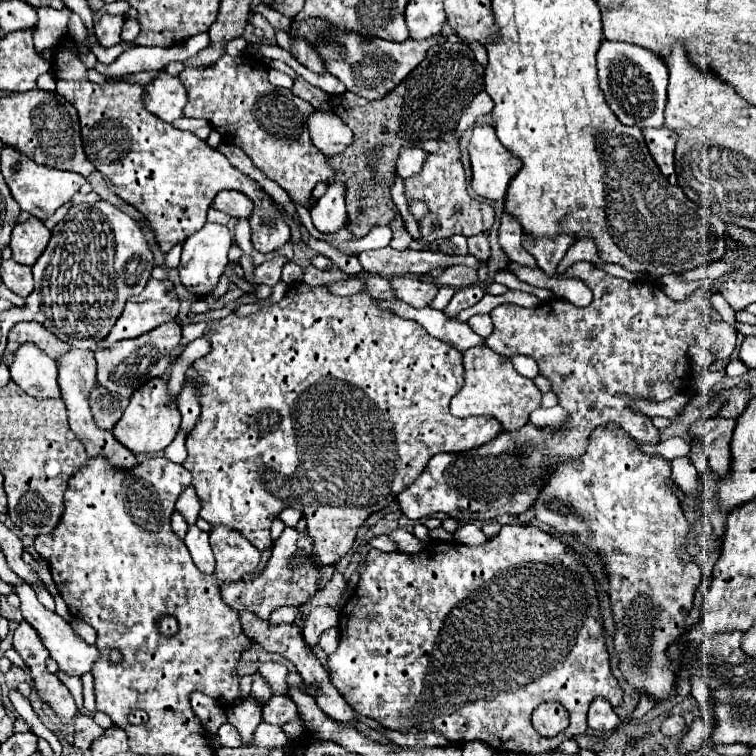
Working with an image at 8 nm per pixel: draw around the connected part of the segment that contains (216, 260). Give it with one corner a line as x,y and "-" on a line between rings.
206,222
206,226
202,226
202,230
194,232
194,236
186,238
184,248
182,248
182,260
180,260
180,280
182,284
194,292
196,296
208,294
212,292
212,288
218,284
218,278
224,272
224,266
228,264
228,250
232,246
232,232
228,226
224,224
216,224
216,222

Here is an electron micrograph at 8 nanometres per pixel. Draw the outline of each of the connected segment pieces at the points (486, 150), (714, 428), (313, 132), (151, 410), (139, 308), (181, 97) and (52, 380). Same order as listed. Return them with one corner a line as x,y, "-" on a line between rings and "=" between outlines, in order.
478,122
474,124
472,136
468,142
468,156
470,156
470,164
472,164
472,188
474,188
474,192
482,198
504,200
506,188
508,188
510,180
516,176
516,172
520,170
522,162
500,144
500,140
490,124
480,124
480,126
478,126
=
704,416
690,424
688,432
692,438
700,438
702,446
708,454
708,462
714,474
720,478
726,478
730,474
730,442
736,428
736,420
730,418
716,418
716,416
=
316,110
308,118
308,128
312,144
326,156
338,156
354,142
352,130
334,112
=
152,378
144,386
140,386
132,396
130,402
114,426
112,434
122,442
128,450
134,454
152,454
158,450
164,450
176,436
180,428
180,412
176,406
172,406
172,396
168,392
168,380
166,378
=
154,280
146,284
142,294
126,302
122,316
114,324
114,330
100,342
100,348
114,346
118,340
136,338
164,322
174,320
178,314
178,296
170,280
=
162,70
148,86
144,96
144,106
158,118
166,122
176,122
184,116
184,106
188,102
188,92
184,84
=
24,342
10,364
12,380
36,398
58,398
60,388
56,382
56,362
38,350
38,346

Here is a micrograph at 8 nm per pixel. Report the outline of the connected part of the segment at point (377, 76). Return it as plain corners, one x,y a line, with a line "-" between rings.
308,18
300,26
298,34
308,38
318,48
320,56
326,62
327,71
334,74
336,78
340,78
346,90
366,100
384,98
390,90
394,90
394,86
398,86
424,60
426,50
430,46
442,44
446,40
444,36
440,36
440,38
430,38
426,42
406,40
402,44
396,44
396,42
388,42
380,38
364,38
358,34
346,34
346,32
342,34
318,18

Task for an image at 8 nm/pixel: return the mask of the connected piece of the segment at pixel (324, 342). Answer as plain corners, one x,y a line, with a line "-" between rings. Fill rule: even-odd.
304,282
296,284
294,288
288,288
286,296
278,302
278,304
272,304
268,308
262,308
250,316
236,316
236,314
228,314
226,318
222,320
214,320
204,336
210,340
210,346
212,350
204,356
204,358
198,358
186,372
186,376
194,378
198,382
198,388
200,388
200,406
202,406
202,412
200,412
200,420
198,424
194,426
194,430
188,434
186,438
186,448
188,448
188,460
184,462
184,468
190,470
192,474
192,484
196,488
196,494
202,502
202,510
200,510
200,516
210,522
212,526
228,526
228,528
234,528
234,530
242,530
242,534
246,534
246,538
250,540
252,546
260,548
260,538
262,538
262,528
266,528
266,548
270,548
272,544
272,538
270,538
270,524
272,520
284,510
284,508
298,508
306,520
308,520
308,532
314,532
316,534
306,534
306,532
298,532
296,528
290,528
286,526
282,536
274,542
272,546
272,556
264,568
264,572
260,576
256,576
254,580
250,582
230,582
230,584
222,584
220,588
220,594
222,594
222,600
234,608
234,610
244,610
240,612
240,624
242,624
242,632
250,638
250,640
256,640
260,642
268,652
278,652
282,656
286,656
288,660
294,662
298,674
302,676
302,680
314,688
314,698
316,698
316,704
326,710
326,714
338,722
348,722
352,724
352,720
356,718
354,710
346,704
346,700
338,694
338,690
332,686
330,682
330,676
328,672
322,668
322,664
318,662
318,658
312,654
312,650
306,646
306,644
266,644
266,622
262,620
268,620
270,612
280,608
280,606
298,606
298,604
306,604
316,592
318,592
318,586
320,586
320,576
322,576
322,568
316,564
316,558
314,554
318,556
318,562
322,566
328,566
328,564
334,564
338,558
342,558
354,538
356,538
356,530
364,524
364,520
372,514
372,512
378,512
382,508
386,508
398,494
400,490
408,488
416,478
418,474
426,468
428,460
438,454
438,452
464,452
464,450
470,450
470,448
476,448
476,446
482,446
484,442
490,442
492,438
496,438
500,432
502,432
502,426
496,418
492,416
468,416
468,418
454,418
448,410
448,404
452,400
452,396
462,388
464,384
464,368
462,368
462,352
454,346
450,346
448,342
442,342
438,338
430,338
430,334
426,334
426,330
422,330
422,326
418,326
418,322
410,322
406,318
398,318
398,314
390,314
390,310
378,310
378,306
374,306
374,300
366,290
360,290
352,296
336,296
330,292
330,288
326,284
322,286
308,286

